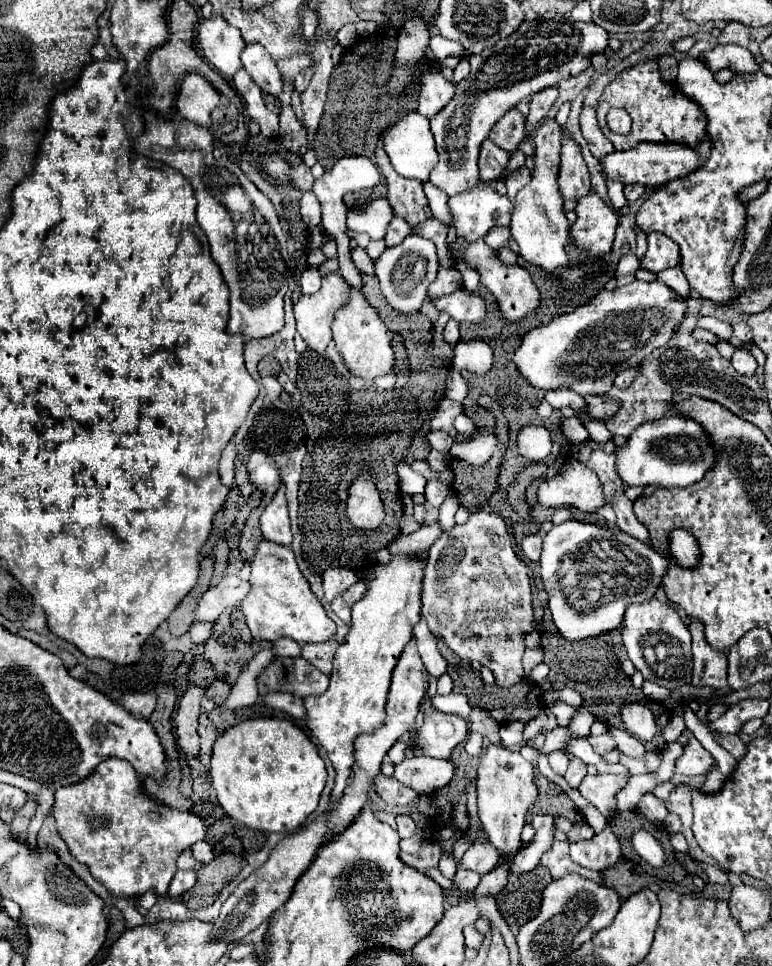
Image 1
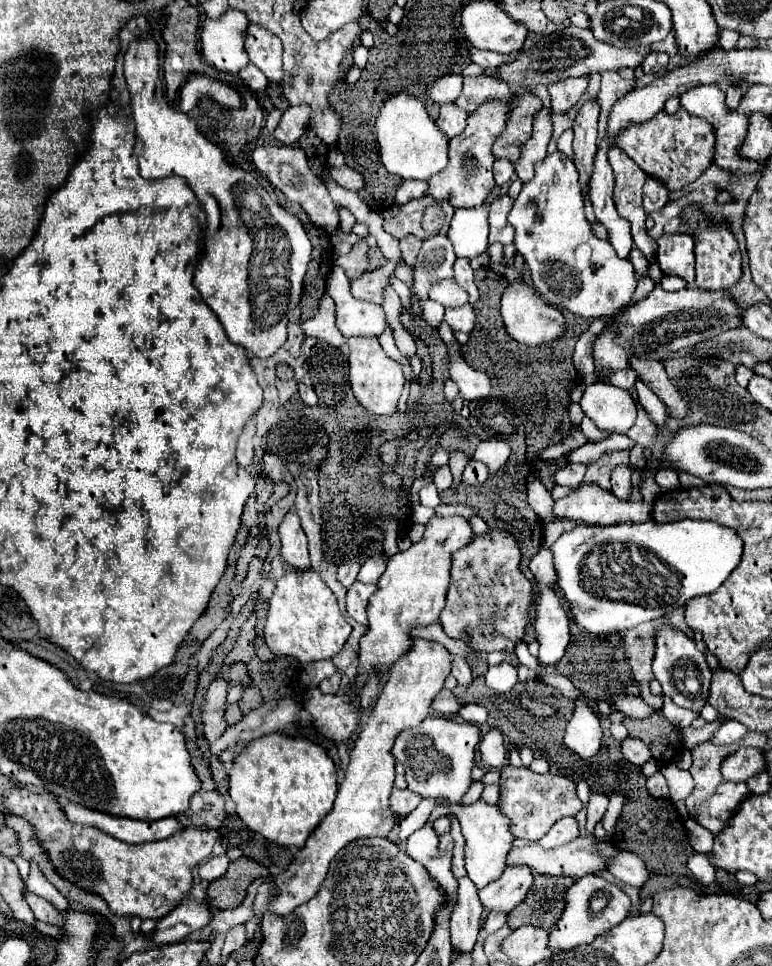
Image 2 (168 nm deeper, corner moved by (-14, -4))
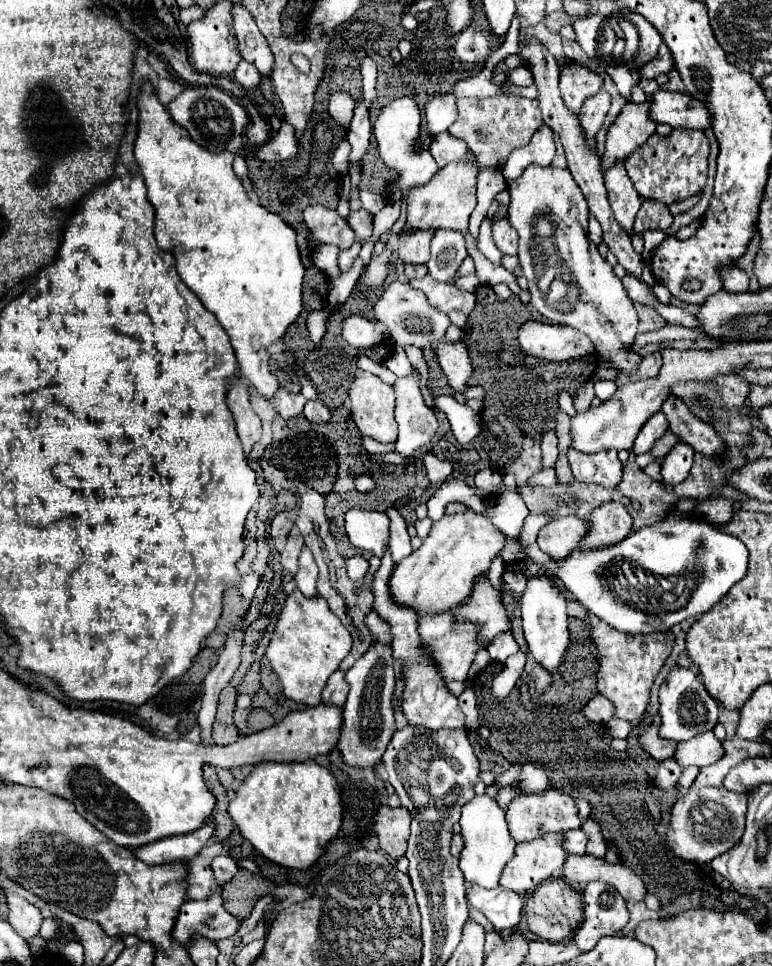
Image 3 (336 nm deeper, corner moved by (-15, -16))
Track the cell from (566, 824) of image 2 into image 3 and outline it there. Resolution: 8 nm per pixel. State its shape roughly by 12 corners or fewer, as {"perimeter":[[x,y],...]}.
{"perimeter":[[582,828],[566,832],[564,848],[584,854],[588,836]]}

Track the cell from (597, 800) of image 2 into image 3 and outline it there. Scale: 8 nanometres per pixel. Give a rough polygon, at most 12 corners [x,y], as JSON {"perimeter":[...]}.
{"perimeter":[[592,818],[582,824],[590,836],[586,854],[604,858],[606,840],[600,836],[600,828],[592,824]]}

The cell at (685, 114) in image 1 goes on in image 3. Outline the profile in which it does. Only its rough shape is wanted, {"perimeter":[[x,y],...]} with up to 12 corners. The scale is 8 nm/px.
{"perimeter":[[702,130],[652,134],[624,164],[646,200],[672,204],[704,190]]}

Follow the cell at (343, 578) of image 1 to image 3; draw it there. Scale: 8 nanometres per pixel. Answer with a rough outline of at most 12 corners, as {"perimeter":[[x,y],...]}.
{"perimeter":[[362,556],[346,560],[348,576],[362,580],[368,572],[368,560]]}

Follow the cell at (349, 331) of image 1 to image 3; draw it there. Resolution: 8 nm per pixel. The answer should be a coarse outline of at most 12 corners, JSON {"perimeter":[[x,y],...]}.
{"perimeter":[[370,372],[350,386],[352,418],[380,444],[396,442],[394,388]]}

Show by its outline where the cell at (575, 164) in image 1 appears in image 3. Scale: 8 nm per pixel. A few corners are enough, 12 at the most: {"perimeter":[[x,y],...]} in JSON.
{"perimeter":[[600,90],[578,112],[590,148],[606,118],[610,94]]}

